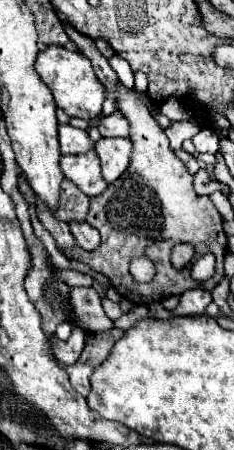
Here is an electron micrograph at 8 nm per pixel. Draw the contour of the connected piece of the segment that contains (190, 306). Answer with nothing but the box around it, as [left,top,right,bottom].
[171,287,211,316]

